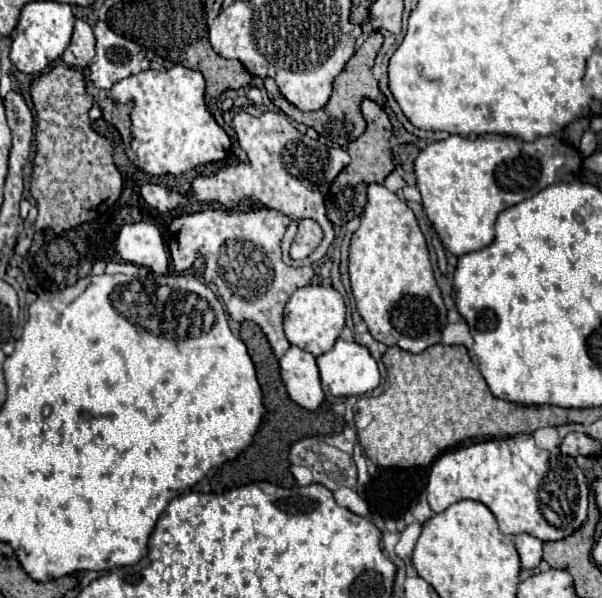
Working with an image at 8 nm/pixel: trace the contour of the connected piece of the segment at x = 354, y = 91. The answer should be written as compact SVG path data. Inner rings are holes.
M374 33L374 35L370 35L370 37L362 43L362 47L350 57L350 61L344 65L344 69L340 71L340 75L334 79L334 89L332 89L330 101L328 101L320 111L316 111L316 113L304 113L304 111L292 107L292 103L288 103L288 101L280 95L276 83L274 83L270 77L264 79L266 93L268 93L268 97L272 99L272 103L274 103L276 107L280 107L280 109L282 109L288 117L292 117L296 123L302 123L302 125L306 125L306 127L312 127L312 129L316 129L322 137L330 139L332 143L336 143L336 145L340 145L340 147L346 147L350 141L358 139L358 137L364 133L364 129L366 129L366 121L364 121L364 117L362 117L362 113L360 113L360 103L362 103L362 99L372 99L372 101L376 101L376 103L380 103L380 105L386 103L386 97L384 97L384 95L380 97L378 83L376 83L376 79L374 79L374 75L372 75L372 65L374 65L374 59L376 59L378 49L382 47L382 41L384 41L384 37L382 37L380 33Z

